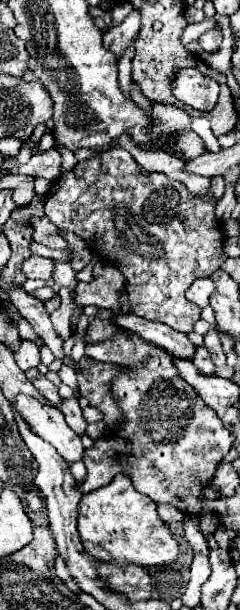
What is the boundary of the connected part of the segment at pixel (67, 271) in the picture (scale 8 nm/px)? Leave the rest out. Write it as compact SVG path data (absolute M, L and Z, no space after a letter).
M56 262L56 272L54 272L54 278L52 278L58 286L66 286L66 288L70 288L70 292L72 292L72 300L76 298L74 296L74 290L76 290L76 284L78 284L78 280L76 280L76 272L74 272L74 268L70 266L70 264L62 264L62 262Z

